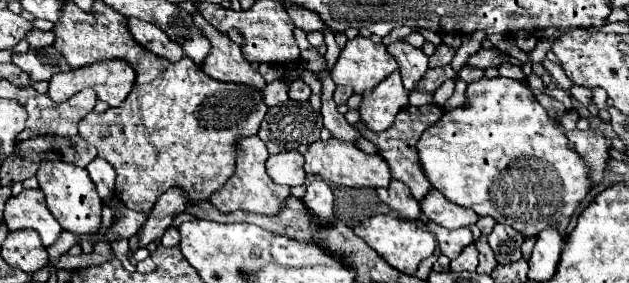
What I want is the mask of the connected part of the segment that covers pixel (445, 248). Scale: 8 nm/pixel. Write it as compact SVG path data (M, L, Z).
M428 222L428 230L436 236L440 252L444 256L448 256L450 260L454 260L468 244L472 244L472 232L470 228L458 228L458 230L448 230L442 228L434 222Z

